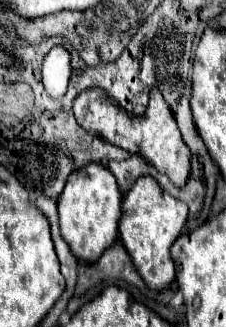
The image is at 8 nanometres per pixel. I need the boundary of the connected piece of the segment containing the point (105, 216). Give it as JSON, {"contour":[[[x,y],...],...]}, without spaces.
{"contour":[[[90,163],[82,169],[76,169],[64,187],[64,193],[58,199],[58,213],[60,213],[60,229],[70,245],[72,253],[86,261],[96,263],[106,247],[112,247],[118,239],[118,221],[122,215],[122,193],[114,175],[98,165]]]}

